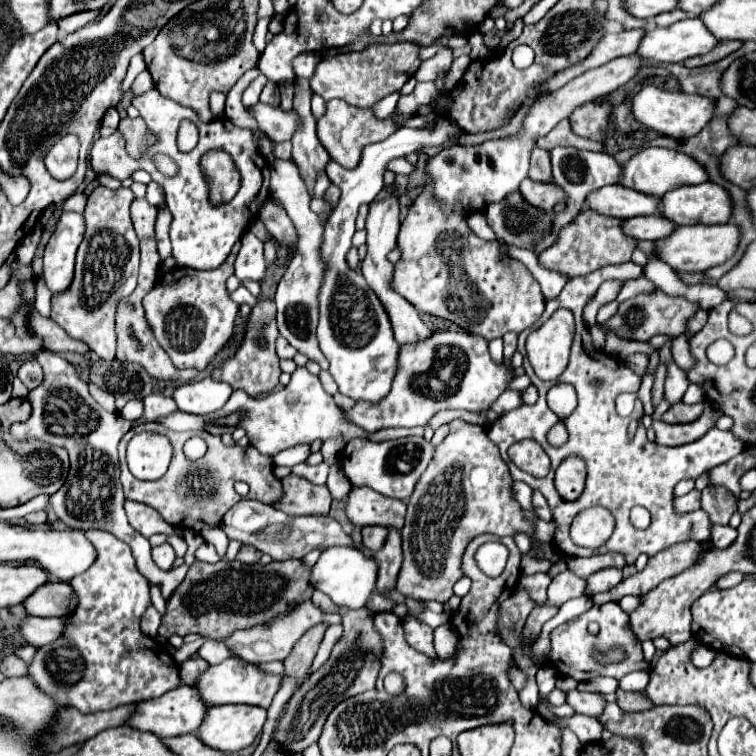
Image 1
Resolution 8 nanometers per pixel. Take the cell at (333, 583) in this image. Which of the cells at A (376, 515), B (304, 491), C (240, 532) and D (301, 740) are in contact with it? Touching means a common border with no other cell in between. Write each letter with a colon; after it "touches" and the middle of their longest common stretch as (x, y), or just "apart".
A: apart
B: apart
C: touches (340, 545)
D: touches (355, 608)

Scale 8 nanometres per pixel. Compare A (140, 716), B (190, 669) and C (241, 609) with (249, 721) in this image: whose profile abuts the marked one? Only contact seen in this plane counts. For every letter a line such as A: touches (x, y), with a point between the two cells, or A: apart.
A: touches (203, 720)
B: apart
C: apart

